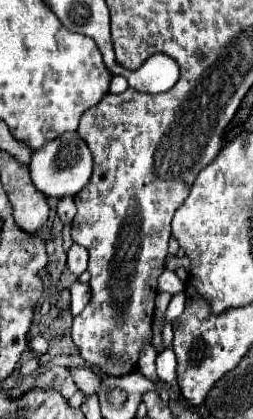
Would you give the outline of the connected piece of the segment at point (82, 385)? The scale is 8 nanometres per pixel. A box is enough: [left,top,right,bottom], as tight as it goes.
[72,369,102,395]

